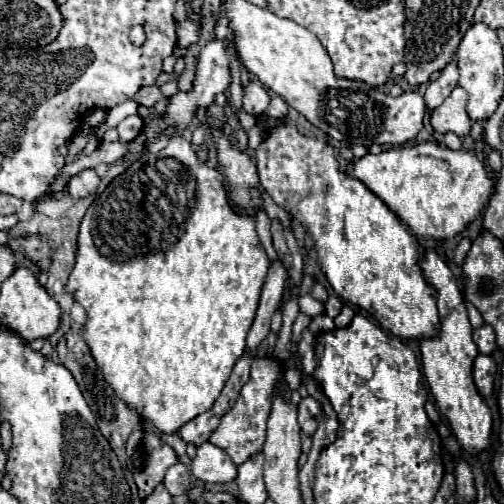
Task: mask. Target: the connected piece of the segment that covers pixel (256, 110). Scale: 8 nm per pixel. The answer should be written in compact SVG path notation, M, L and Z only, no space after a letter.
M251 81L245 89L245 97L243 97L243 109L255 117L261 117L269 105L269 93L263 89L263 85L259 81Z

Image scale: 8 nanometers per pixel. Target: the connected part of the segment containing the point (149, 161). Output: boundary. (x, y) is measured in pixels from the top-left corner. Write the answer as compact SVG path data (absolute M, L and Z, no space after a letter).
M175 133L163 151L145 153L129 169L125 169L121 175L117 175L107 185L107 189L91 203L91 207L87 209L87 213L79 225L77 257L75 257L75 267L73 267L69 281L67 281L67 291L87 311L85 341L89 343L89 349L93 351L93 359L101 367L105 381L113 387L113 391L117 391L117 397L123 399L127 405L135 407L145 419L153 421L161 433L175 433L187 421L191 421L193 417L197 417L213 407L225 381L229 379L229 373L231 373L235 361L243 355L245 339L247 339L249 327L255 319L261 287L267 277L269 259L265 255L265 249L263 249L259 237L257 237L255 219L245 213L233 211L223 183L225 183L225 177L221 175L221 171L211 169L203 161L199 161L197 153L191 149L191 143L187 139L183 139L179 133Z

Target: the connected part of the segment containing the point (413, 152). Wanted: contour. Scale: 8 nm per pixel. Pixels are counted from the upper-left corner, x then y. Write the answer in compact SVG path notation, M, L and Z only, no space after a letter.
M417 143L411 147L391 147L385 149L377 155L367 153L361 159L355 159L351 163L351 169L347 171L351 177L363 181L397 217L411 227L411 231L423 239L451 239L459 231L463 231L473 219L479 217L483 205L491 199L495 191L495 183L487 177L485 165L465 149L453 151L453 149L443 149L439 143Z

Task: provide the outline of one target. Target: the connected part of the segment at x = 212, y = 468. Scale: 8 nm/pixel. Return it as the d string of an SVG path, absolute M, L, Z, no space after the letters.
M203 443L197 449L191 473L207 483L229 483L237 477L237 465L221 447Z

